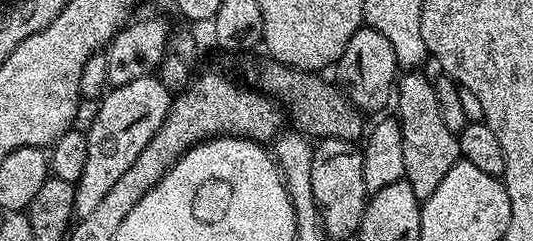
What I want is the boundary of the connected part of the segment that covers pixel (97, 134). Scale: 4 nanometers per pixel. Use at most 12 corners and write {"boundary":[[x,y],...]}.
{"boundary":[[157,76],[108,89],[86,127],[75,213],[93,212],[165,120]]}

